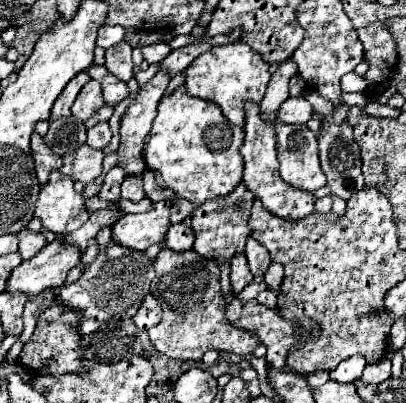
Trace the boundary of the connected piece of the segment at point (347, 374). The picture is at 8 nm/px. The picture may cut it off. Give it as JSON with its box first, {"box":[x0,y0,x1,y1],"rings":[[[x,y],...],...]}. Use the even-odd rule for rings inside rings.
{"box":[329,355,367,383],"rings":[[[355,355],[355,357],[349,357],[347,361],[343,361],[335,371],[331,371],[329,377],[333,381],[339,381],[339,383],[351,383],[351,381],[357,381],[361,377],[365,365],[367,365],[367,361],[359,355]]]}

